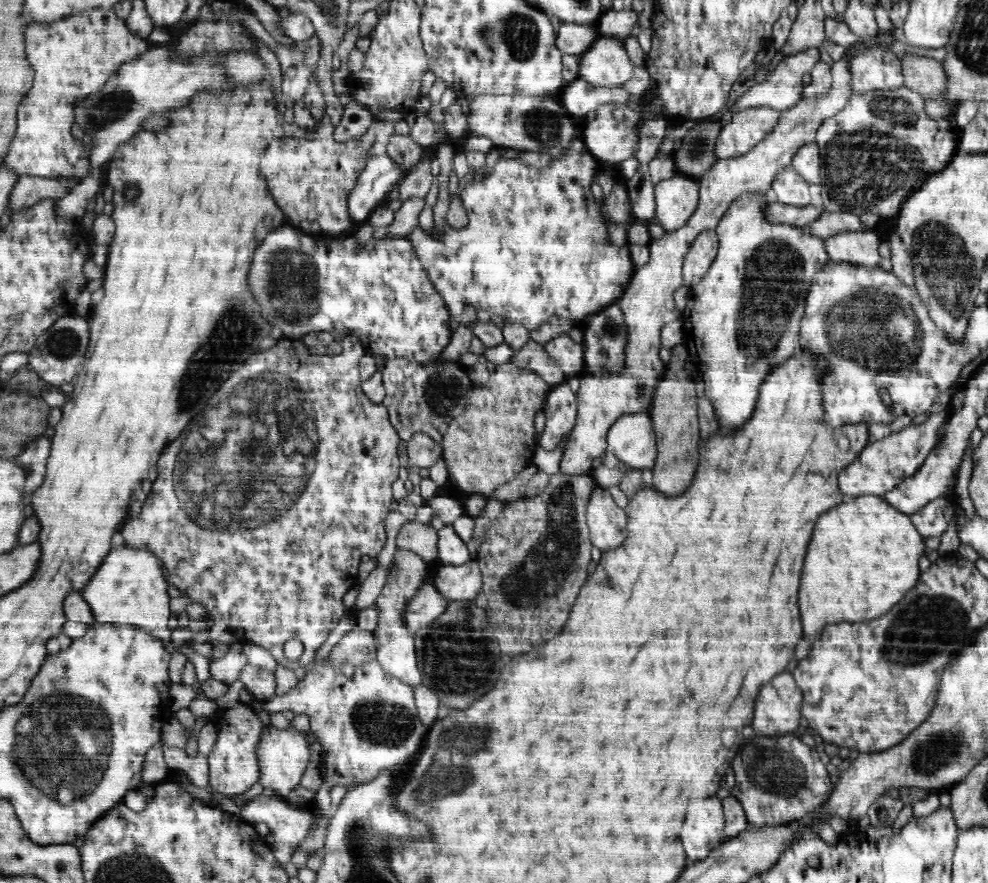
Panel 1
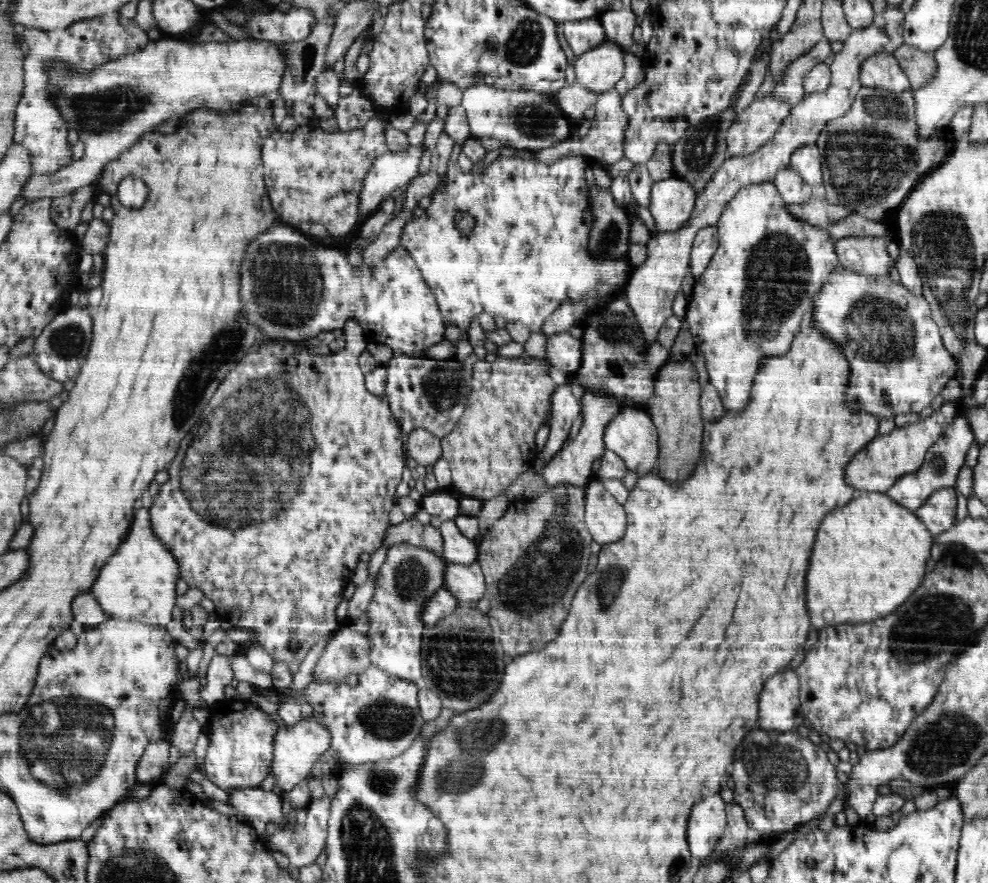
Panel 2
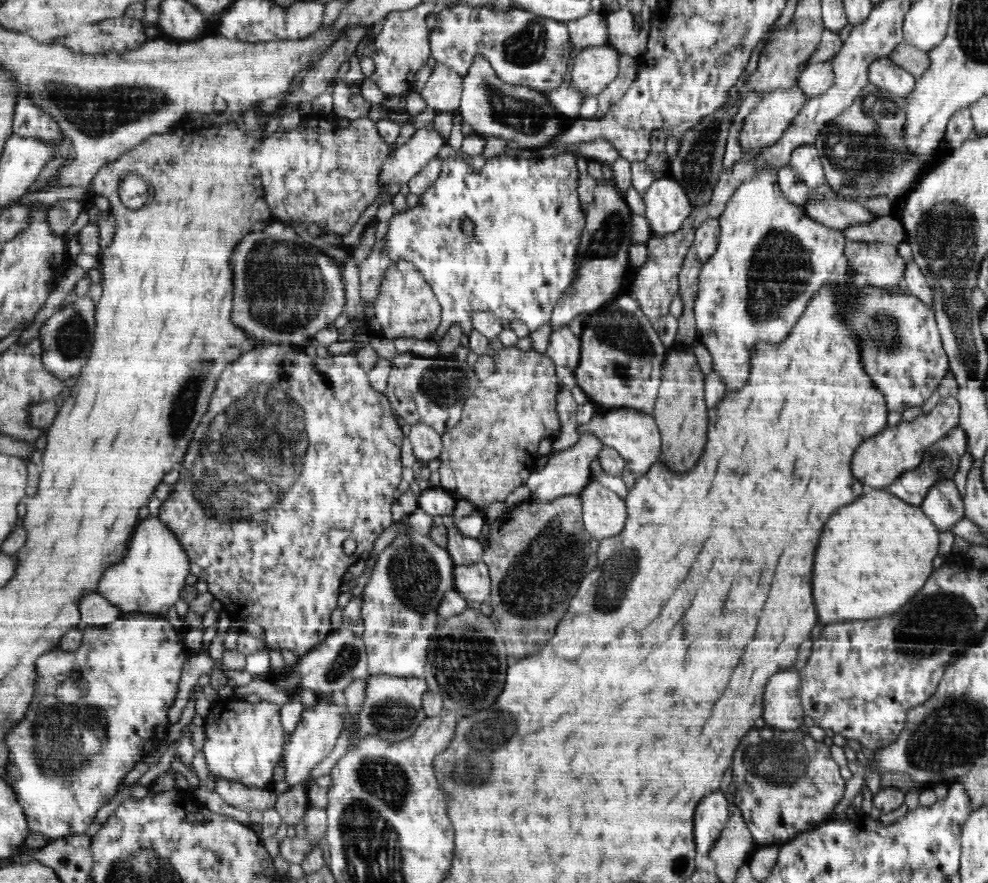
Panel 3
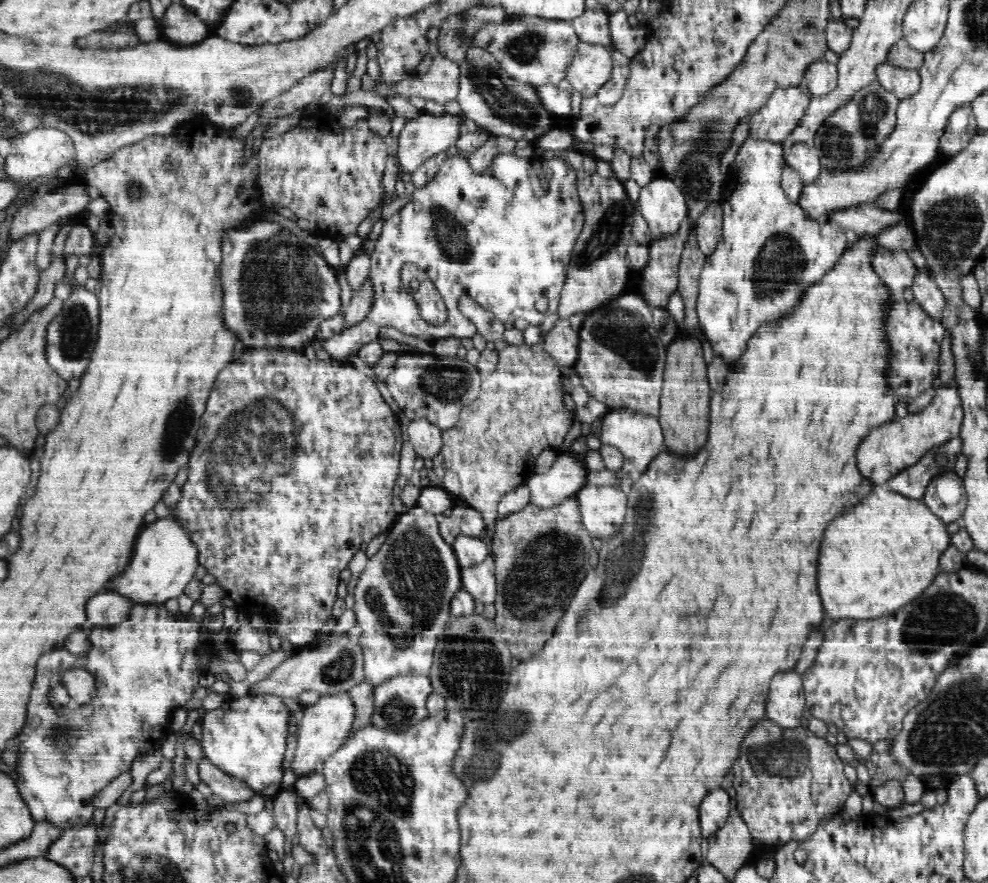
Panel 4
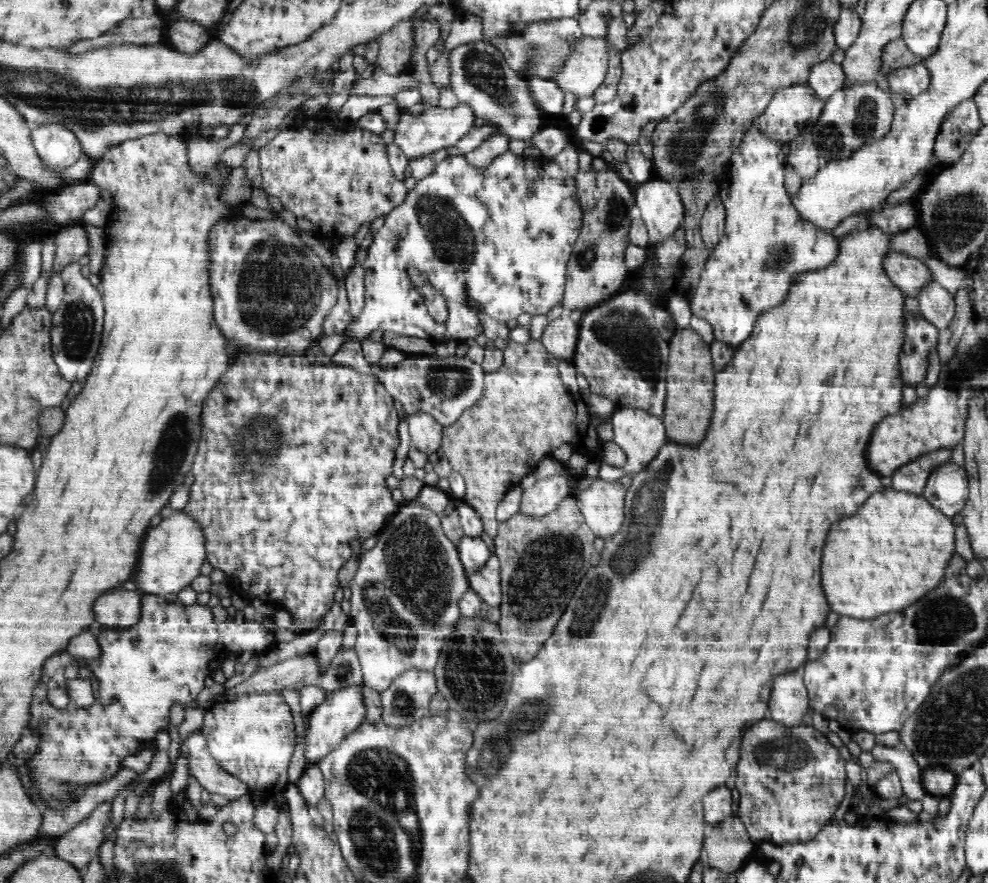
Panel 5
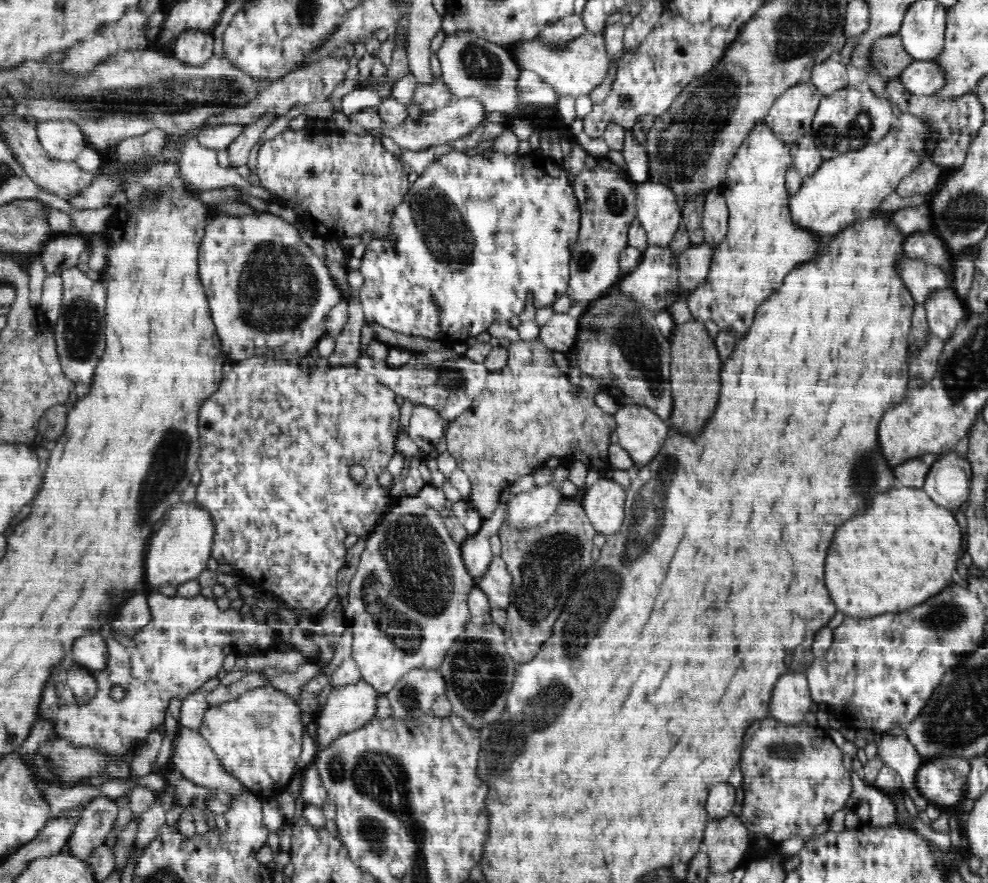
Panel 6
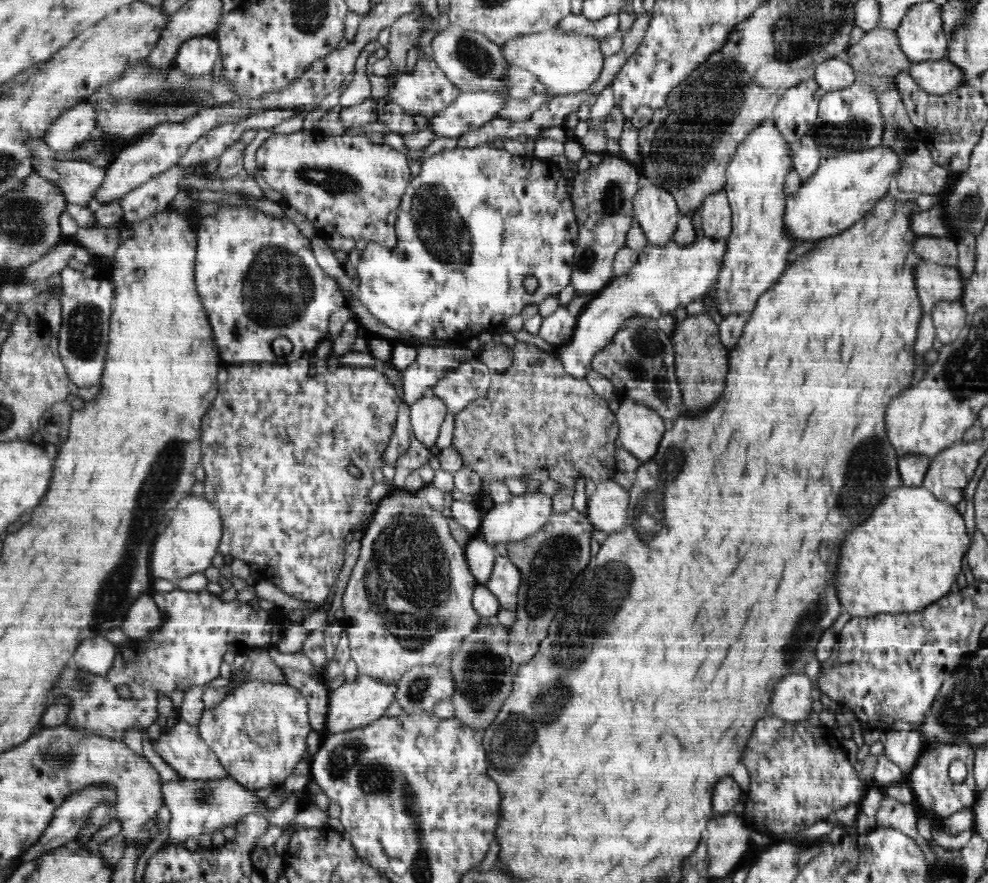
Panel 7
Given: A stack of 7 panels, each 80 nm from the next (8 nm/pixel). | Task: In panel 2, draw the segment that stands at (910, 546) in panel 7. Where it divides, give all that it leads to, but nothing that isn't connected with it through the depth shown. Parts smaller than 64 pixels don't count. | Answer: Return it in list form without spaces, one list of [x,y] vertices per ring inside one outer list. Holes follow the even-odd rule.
[[[879,492],[859,493],[847,503],[848,506],[832,510],[832,514],[824,518],[824,526],[820,526],[816,546],[812,548],[812,562],[808,566],[808,610],[812,610],[812,626],[818,630],[888,616],[910,598],[927,574],[925,564],[930,558],[934,535],[911,508]]]

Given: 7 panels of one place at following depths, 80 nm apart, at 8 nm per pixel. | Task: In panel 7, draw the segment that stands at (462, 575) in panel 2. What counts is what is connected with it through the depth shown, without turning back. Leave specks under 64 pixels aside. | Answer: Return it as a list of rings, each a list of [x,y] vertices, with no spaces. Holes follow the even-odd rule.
[[[497,554],[491,577],[485,585],[496,596],[502,609],[515,610],[521,584],[522,574],[518,566],[510,558]]]

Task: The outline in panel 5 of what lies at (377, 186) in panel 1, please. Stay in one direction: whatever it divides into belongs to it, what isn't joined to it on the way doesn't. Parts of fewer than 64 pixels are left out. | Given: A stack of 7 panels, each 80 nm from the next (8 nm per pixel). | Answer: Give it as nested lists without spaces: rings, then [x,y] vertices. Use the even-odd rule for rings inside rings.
[[[459,103],[455,108],[425,108],[423,113],[416,116],[403,112],[395,128],[393,142],[402,149],[408,161],[412,158],[422,158],[422,156],[454,146],[460,138],[474,128],[474,120],[475,111],[471,109],[471,106],[463,103]]]

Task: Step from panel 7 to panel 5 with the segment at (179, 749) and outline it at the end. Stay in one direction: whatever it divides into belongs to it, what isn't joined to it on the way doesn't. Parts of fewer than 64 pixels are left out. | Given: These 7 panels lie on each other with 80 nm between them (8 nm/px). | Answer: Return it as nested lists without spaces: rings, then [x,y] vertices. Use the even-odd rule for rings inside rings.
[[[199,729],[192,732],[182,745],[182,752],[187,752],[189,775],[212,794],[225,796],[229,801],[242,798],[248,788],[236,777],[222,769],[208,751],[206,738]]]

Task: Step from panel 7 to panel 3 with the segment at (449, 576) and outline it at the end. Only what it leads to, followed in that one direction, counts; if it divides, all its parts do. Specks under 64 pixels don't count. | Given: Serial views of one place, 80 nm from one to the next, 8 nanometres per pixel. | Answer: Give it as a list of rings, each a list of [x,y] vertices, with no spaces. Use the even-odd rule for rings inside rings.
[[[418,508],[402,520],[400,532],[377,555],[377,563],[360,595],[360,618],[364,623],[362,639],[366,645],[368,674],[402,678],[423,678],[427,663],[427,648],[440,622],[438,608],[447,590],[455,588],[455,564],[446,548],[431,539],[432,516]]]

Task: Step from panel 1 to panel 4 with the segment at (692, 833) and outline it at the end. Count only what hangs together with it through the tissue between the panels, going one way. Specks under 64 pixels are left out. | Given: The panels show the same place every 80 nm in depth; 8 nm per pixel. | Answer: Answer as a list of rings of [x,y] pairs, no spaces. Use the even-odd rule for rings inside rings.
[[[718,788],[714,792],[710,792],[702,806],[700,806],[700,826],[702,826],[703,838],[708,839],[710,834],[714,834],[716,830],[724,826],[731,813],[730,796]]]

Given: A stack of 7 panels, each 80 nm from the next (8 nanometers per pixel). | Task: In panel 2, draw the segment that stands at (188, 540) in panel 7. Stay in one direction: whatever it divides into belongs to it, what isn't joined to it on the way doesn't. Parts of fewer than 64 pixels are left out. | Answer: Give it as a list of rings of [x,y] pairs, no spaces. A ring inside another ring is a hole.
[[[138,508],[135,520],[124,546],[120,546],[120,554],[116,554],[116,558],[112,558],[112,562],[100,570],[100,578],[96,578],[91,595],[99,602],[109,620],[139,620],[166,626],[172,620],[172,608],[178,598],[175,586],[179,579],[180,562],[174,551],[152,529],[149,510]]]

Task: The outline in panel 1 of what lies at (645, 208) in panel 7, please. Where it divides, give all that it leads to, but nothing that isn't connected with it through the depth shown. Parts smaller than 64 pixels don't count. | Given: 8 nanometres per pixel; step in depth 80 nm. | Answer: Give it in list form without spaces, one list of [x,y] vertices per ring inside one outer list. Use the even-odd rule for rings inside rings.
[[[679,174],[654,186],[657,220],[666,231],[685,226],[698,206],[699,181]]]

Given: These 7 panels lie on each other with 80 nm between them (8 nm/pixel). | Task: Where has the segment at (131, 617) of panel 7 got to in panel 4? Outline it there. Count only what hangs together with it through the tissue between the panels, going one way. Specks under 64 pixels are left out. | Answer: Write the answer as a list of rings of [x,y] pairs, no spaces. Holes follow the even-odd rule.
[[[98,594],[88,602],[88,622],[102,627],[124,622],[133,606],[129,598],[119,594]]]

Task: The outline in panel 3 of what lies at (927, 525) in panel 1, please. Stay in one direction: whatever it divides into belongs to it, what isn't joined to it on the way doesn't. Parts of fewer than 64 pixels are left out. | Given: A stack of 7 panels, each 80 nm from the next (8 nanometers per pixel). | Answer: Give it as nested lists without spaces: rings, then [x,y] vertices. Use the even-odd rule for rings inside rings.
[[[953,479],[934,484],[928,490],[921,508],[939,532],[949,530],[965,516],[963,497]]]

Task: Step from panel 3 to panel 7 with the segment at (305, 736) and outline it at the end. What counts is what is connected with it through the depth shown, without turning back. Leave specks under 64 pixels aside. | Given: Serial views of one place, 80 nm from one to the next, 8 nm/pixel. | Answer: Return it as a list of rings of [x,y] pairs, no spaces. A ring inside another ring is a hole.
[[[359,673],[356,678],[343,683],[335,690],[329,691],[328,716],[326,716],[326,735],[334,735],[341,731],[354,730],[364,727],[382,718],[395,699],[396,682],[384,682],[380,678],[370,678],[367,674]]]

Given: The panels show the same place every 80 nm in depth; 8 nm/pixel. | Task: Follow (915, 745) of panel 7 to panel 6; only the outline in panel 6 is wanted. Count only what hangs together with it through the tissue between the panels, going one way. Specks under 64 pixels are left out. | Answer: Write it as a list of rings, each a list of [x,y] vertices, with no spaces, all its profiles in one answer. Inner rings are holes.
[[[906,734],[901,736],[880,736],[881,755],[884,764],[890,766],[902,778],[903,792],[908,794],[918,810],[925,811],[927,802],[914,781],[917,772],[920,771],[922,760],[916,747],[908,741]]]

